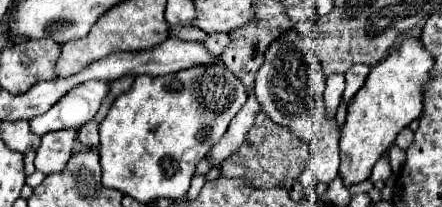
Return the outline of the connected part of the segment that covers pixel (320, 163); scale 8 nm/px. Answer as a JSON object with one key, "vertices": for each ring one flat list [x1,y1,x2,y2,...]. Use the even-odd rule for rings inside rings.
{"vertices":[[292,27,284,31,272,45,266,49,264,63,256,73,254,79,254,95,262,107,262,111,280,125,290,127,300,139,308,141,310,145,310,169,316,175,318,183,332,183,338,177,338,137,340,131,336,129,334,119,326,121,322,93,326,87,326,77,320,67,320,61,304,51,302,35]]}

